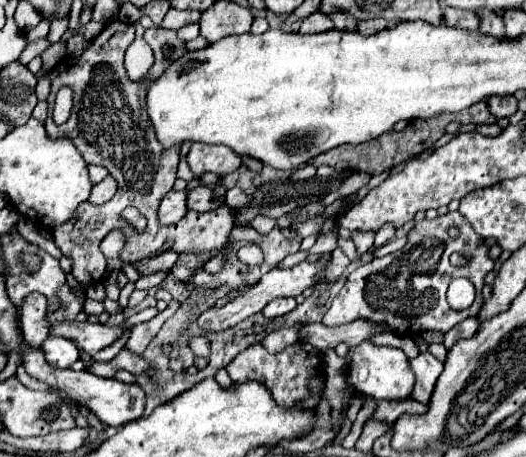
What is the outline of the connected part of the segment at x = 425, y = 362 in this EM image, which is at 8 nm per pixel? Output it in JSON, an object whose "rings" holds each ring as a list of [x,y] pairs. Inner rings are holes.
{"rings":[[[429,351],[427,353],[419,353],[415,359],[409,361],[415,377],[417,377],[417,383],[415,383],[415,393],[413,393],[413,399],[427,405],[429,399],[431,399],[431,393],[433,393],[433,387],[443,371],[443,363],[437,361]]]}

